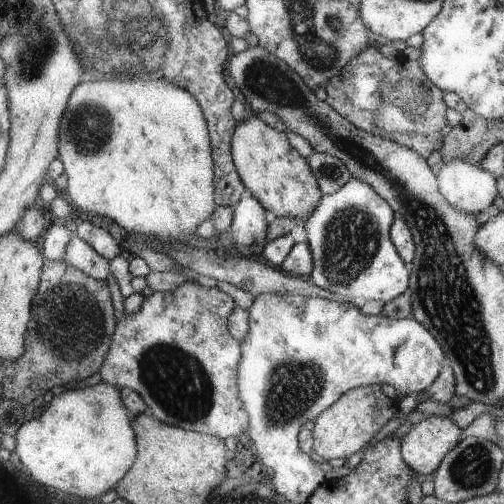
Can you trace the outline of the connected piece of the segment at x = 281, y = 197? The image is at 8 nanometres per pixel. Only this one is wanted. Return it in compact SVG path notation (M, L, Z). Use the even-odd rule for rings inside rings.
M257 115L245 117L235 129L232 153L236 169L245 186L257 200L277 217L308 219L318 207L322 190L308 159L303 158L291 144L285 132L269 126Z

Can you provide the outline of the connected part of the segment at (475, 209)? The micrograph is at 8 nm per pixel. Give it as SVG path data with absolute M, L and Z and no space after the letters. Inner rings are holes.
M455 159L450 163L442 162L437 170L442 193L446 195L448 202L456 206L460 211L476 216L481 212L485 212L485 210L489 210L493 206L495 198L500 195L498 178L475 163Z

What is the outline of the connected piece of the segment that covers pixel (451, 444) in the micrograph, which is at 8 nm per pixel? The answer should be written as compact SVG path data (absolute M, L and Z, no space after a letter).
M431 415L403 435L402 453L422 478L431 478L450 452L465 438L451 416Z

